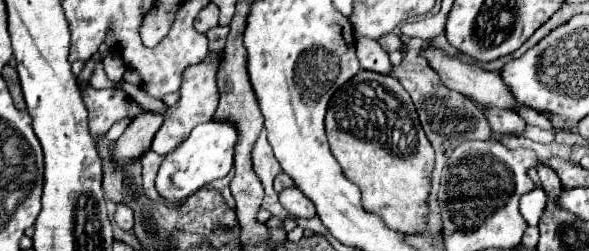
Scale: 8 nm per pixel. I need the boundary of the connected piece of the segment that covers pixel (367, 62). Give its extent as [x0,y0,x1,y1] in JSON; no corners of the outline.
[355,38,393,74]

